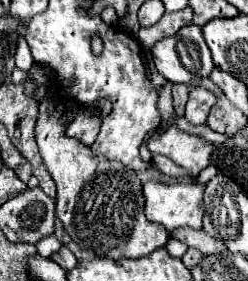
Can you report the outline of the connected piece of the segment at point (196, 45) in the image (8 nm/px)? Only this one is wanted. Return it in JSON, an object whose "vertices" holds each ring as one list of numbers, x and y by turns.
{"vertices":[[189,24,189,26,181,28,181,32,159,40,153,46,151,54,153,54,153,62,155,62,157,70,165,76,165,80,169,80,173,84,187,84,189,86,193,80,207,78,213,70,213,60,209,56,209,48,203,40,201,28,195,26,195,24]]}

